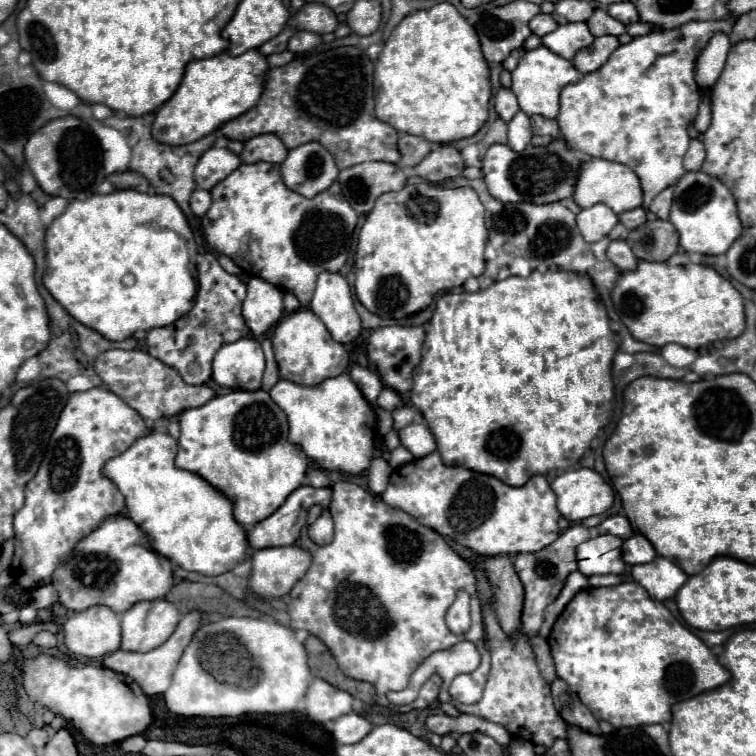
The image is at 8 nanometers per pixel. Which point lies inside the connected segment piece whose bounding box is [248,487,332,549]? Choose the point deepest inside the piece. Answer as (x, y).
(283, 527)

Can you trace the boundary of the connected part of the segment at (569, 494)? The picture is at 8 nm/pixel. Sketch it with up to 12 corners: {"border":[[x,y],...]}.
{"border":[[588,467],[558,475],[558,511],[574,523],[606,513],[612,487]]}

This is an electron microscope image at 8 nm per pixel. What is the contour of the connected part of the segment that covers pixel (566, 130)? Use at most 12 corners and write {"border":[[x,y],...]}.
{"border":[[734,19],[634,37],[560,93],[584,155],[644,209],[686,173],[696,55]]}

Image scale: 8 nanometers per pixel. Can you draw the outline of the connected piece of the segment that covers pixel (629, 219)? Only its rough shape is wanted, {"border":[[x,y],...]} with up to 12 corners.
{"border":[[642,207],[620,213],[620,223],[628,229],[646,223]]}

